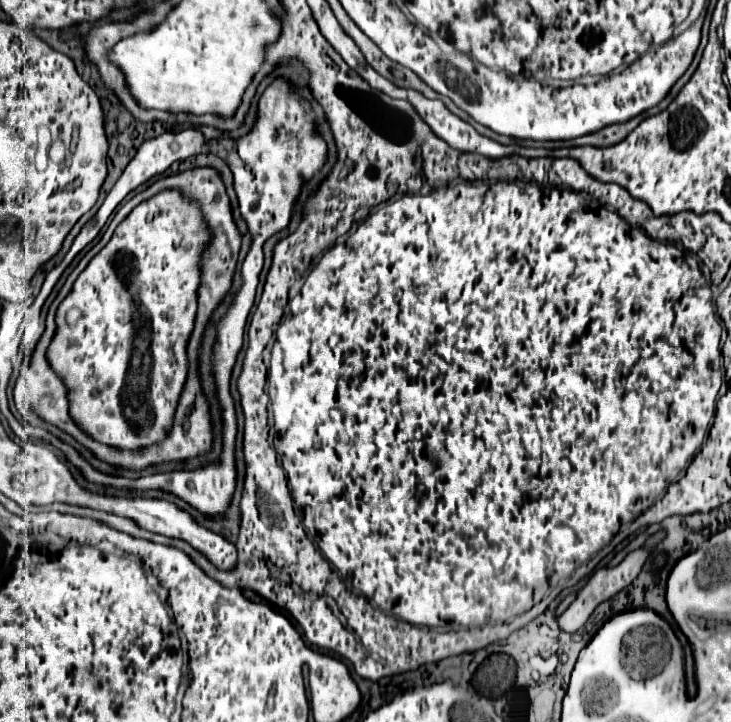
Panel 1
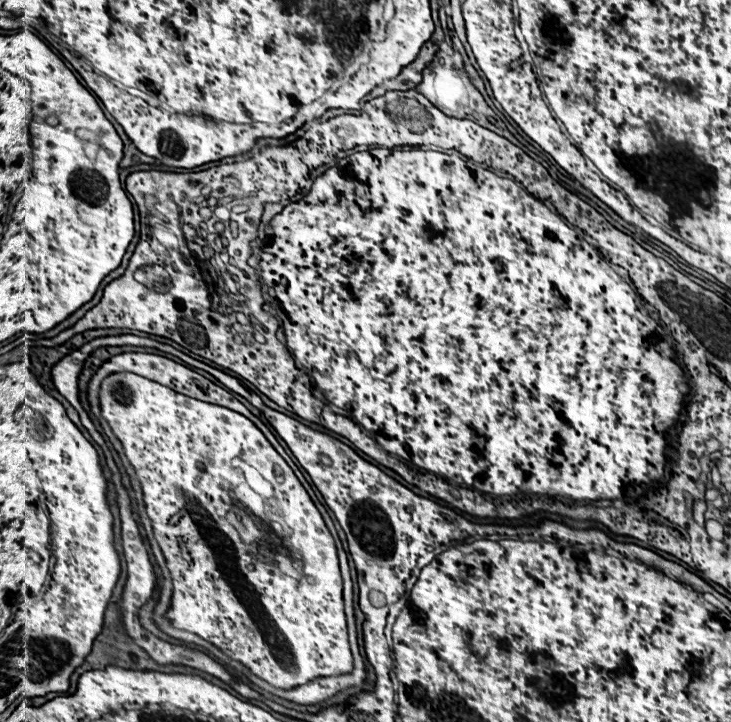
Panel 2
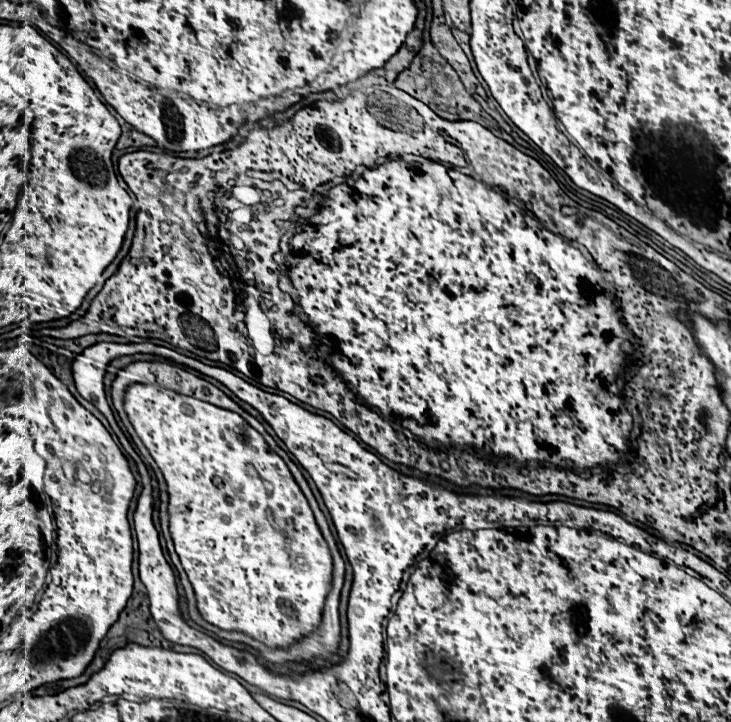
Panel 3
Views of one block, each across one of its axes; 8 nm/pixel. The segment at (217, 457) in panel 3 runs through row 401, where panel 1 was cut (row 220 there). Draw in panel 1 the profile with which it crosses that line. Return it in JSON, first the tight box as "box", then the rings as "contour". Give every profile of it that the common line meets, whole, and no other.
{"box":[48,190,208,448],"contour":[[[174,190],[160,192],[160,194],[152,196],[150,200],[138,204],[126,216],[126,220],[122,220],[118,224],[112,240],[90,260],[90,264],[84,268],[84,272],[74,282],[72,292],[58,306],[58,314],[56,314],[58,328],[56,328],[54,340],[48,348],[48,362],[50,362],[52,370],[58,372],[58,376],[62,380],[66,380],[66,386],[70,388],[70,396],[68,396],[70,416],[76,420],[76,424],[80,424],[80,428],[84,428],[90,436],[94,436],[94,440],[100,440],[110,446],[120,446],[120,448],[138,448],[138,446],[146,446],[146,444],[154,444],[154,442],[162,440],[166,436],[166,432],[170,430],[172,416],[174,416],[174,410],[178,404],[178,396],[180,396],[182,384],[186,380],[186,366],[188,366],[186,342],[192,332],[194,316],[196,316],[198,262],[200,262],[200,252],[202,252],[202,246],[206,244],[206,240],[208,240],[208,232],[206,232],[206,226],[202,224],[202,214],[198,210],[198,204],[192,204],[188,198],[184,198],[180,192],[174,192]]]}

